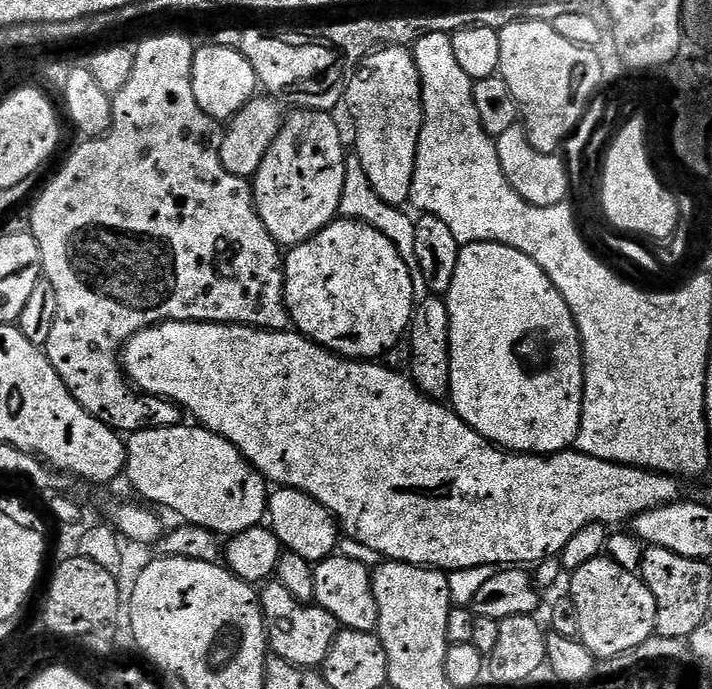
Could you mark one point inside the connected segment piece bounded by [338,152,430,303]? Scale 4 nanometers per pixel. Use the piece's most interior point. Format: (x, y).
(359, 201)

